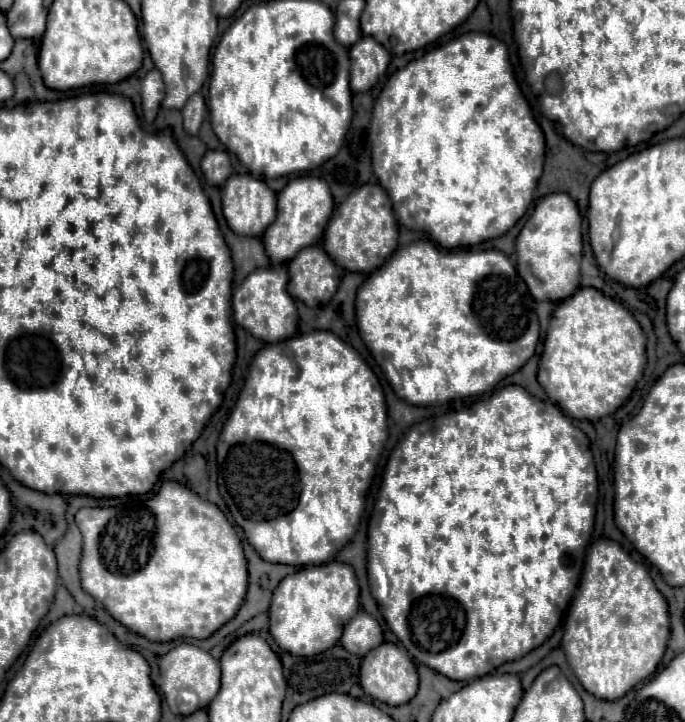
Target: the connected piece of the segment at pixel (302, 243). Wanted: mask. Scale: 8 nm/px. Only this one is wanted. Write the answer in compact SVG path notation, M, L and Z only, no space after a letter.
M315 176L293 178L279 192L277 220L263 234L263 244L265 244L267 256L273 258L273 262L289 262L299 250L303 250L311 244L317 244L327 226L331 210L333 210L333 196L323 178L315 178Z

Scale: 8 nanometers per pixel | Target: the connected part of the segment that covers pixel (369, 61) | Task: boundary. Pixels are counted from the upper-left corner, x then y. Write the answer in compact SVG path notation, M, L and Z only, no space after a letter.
M363 36L349 48L351 56L351 90L367 92L385 74L391 54L371 36Z

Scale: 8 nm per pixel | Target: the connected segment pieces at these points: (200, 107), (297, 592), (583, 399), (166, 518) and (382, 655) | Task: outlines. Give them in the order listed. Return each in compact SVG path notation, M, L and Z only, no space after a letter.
M195 94L191 96L191 100L187 100L185 108L181 110L183 114L183 126L185 126L185 132L195 136L201 128L201 122L203 122L203 116L205 116L205 100L201 94Z
M327 562L321 566L307 566L291 576L285 576L279 586L273 590L273 600L269 608L269 632L275 638L277 646L291 652L293 656L315 656L319 652L329 650L339 638L345 624L359 610L359 584L355 572L349 564L343 562Z
M579 288L551 316L539 362L539 384L567 416L597 422L631 396L645 362L645 334L633 314L595 288Z
M177 480L161 484L159 492L131 506L81 508L75 522L83 536L81 584L105 610L131 632L151 642L177 638L209 638L231 620L247 594L247 560L241 540L225 514L211 502L199 498Z
M383 642L379 648L373 648L361 662L359 670L359 682L367 696L381 700L389 706L399 706L415 698L417 694L417 668L413 658L407 654L407 650L393 642Z

